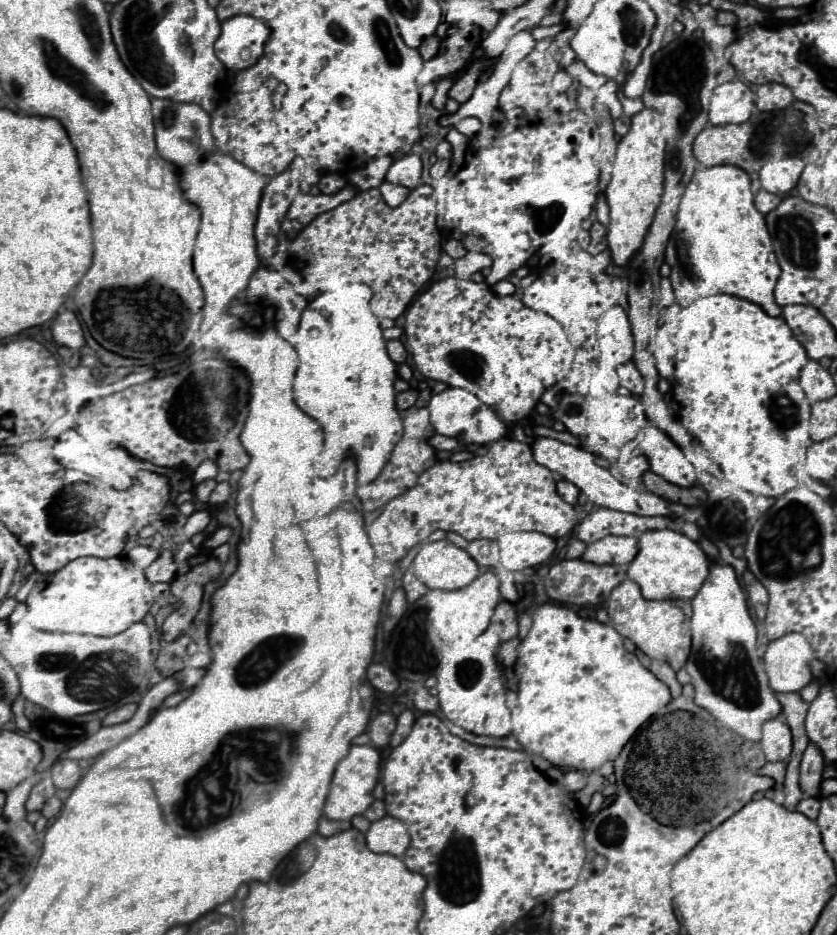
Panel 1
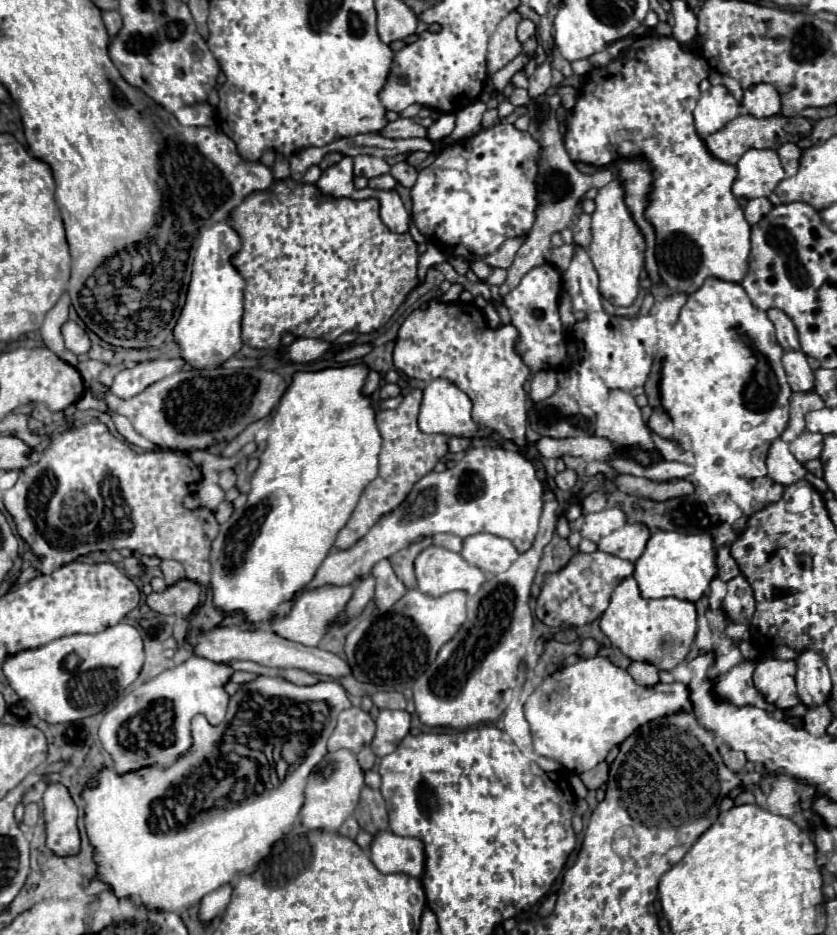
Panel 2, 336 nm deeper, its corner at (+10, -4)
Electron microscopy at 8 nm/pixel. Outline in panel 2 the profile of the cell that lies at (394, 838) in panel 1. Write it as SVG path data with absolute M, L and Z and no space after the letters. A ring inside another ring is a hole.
M389 830L377 832L373 836L369 858L375 864L375 868L383 874L403 872L407 876L419 878L425 868L423 842L417 838L397 836Z

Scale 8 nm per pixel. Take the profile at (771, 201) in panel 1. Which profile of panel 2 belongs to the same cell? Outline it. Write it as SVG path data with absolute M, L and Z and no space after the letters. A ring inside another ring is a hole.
M753 198L745 206L745 218L749 224L757 224L765 214L769 214L771 208L773 204L767 198Z

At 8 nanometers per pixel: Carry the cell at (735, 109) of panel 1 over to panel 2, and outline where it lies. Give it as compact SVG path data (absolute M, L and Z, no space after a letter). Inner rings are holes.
M710 86L705 91L701 90L701 97L693 110L699 136L705 139L709 134L721 130L725 124L739 116L739 110L741 104L725 86Z

